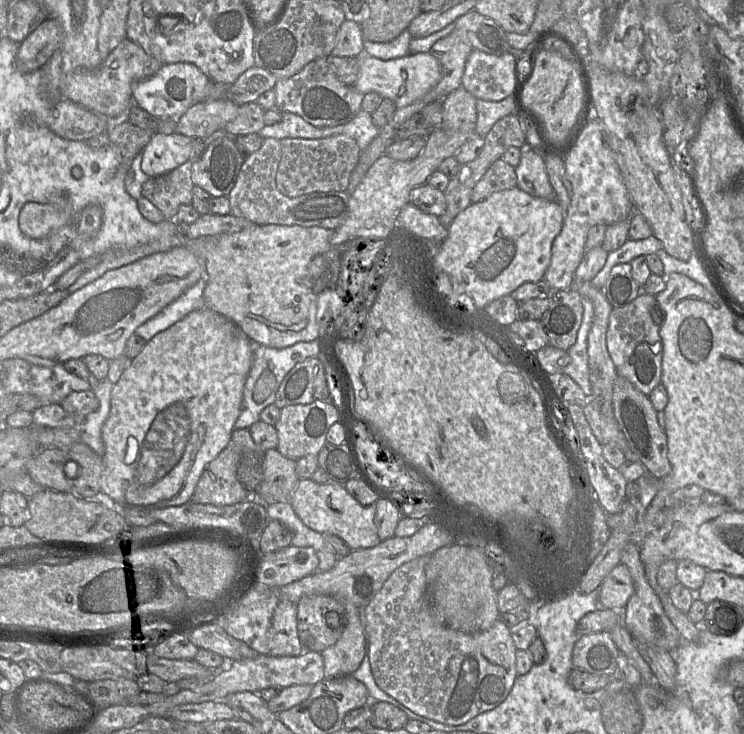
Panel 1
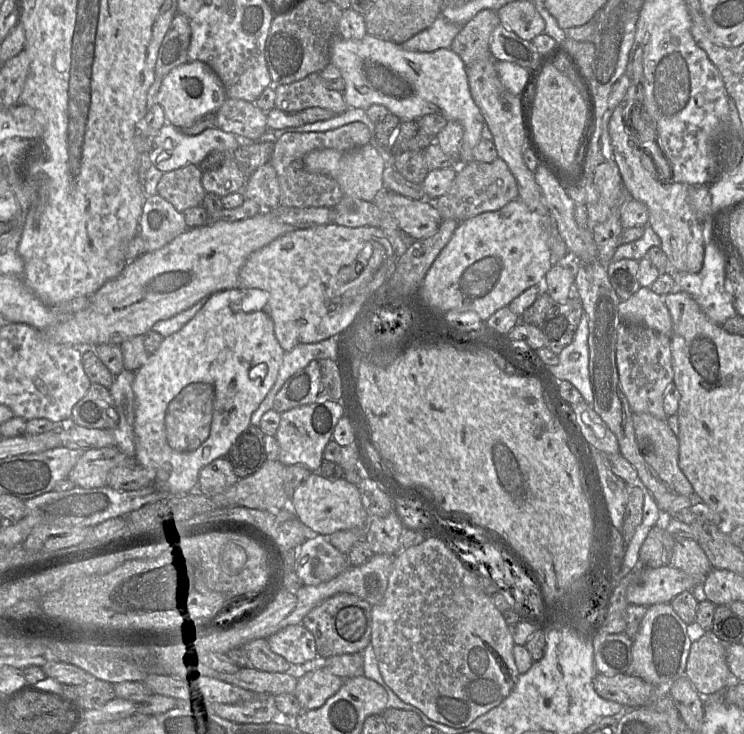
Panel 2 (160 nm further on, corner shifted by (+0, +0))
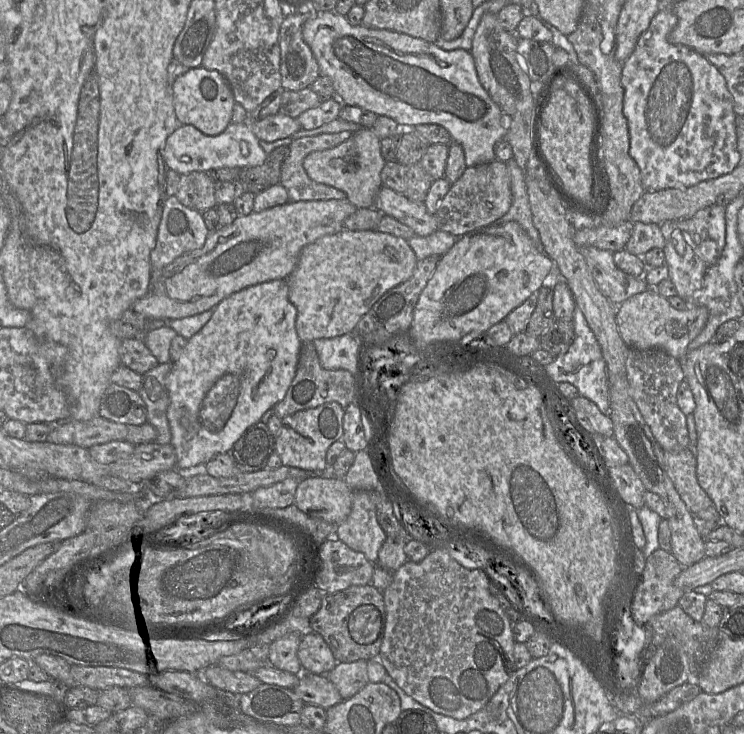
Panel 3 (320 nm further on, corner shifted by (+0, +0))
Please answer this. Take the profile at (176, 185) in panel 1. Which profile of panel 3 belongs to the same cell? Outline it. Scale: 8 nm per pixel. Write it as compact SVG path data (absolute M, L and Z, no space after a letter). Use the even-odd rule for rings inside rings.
M207 172L181 175L175 197L182 205L200 213L218 205L215 199L215 181Z

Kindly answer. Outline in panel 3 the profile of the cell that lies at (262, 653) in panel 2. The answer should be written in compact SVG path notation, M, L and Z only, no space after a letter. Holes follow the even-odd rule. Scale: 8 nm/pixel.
M290 633L270 644L268 663L279 670L301 675L302 666L297 656L302 633Z

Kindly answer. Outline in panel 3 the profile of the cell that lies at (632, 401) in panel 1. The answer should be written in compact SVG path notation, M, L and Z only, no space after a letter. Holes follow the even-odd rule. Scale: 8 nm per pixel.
M664 451L665 470L675 489L693 516L721 524L721 516L713 501L699 485L696 476L695 451Z

